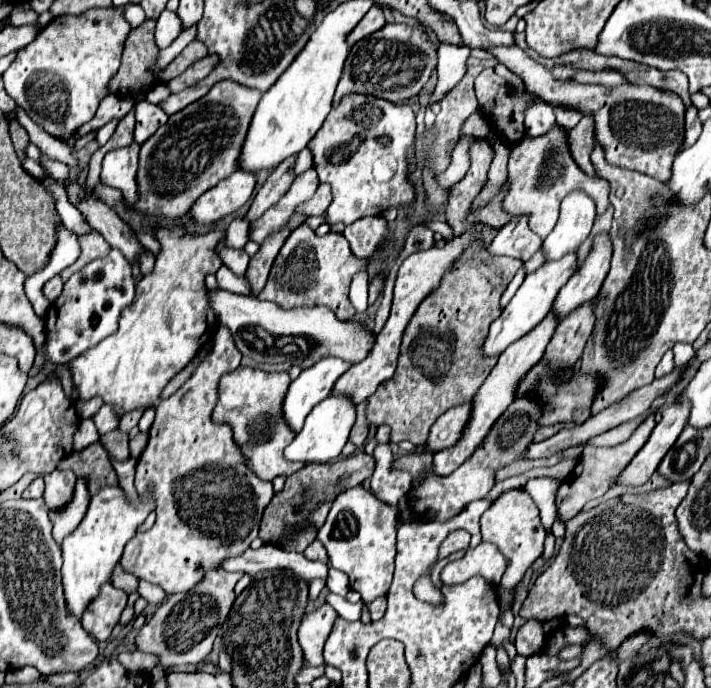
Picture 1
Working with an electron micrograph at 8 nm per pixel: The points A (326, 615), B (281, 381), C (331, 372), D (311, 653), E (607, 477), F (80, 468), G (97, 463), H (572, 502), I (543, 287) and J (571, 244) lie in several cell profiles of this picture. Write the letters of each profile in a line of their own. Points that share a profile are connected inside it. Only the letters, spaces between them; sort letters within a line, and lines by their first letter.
A D
B
C
E H
F G
I
J

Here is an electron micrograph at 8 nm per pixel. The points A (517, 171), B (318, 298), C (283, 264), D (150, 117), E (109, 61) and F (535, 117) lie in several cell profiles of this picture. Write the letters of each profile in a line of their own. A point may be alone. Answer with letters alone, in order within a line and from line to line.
A
B C
D
E
F

